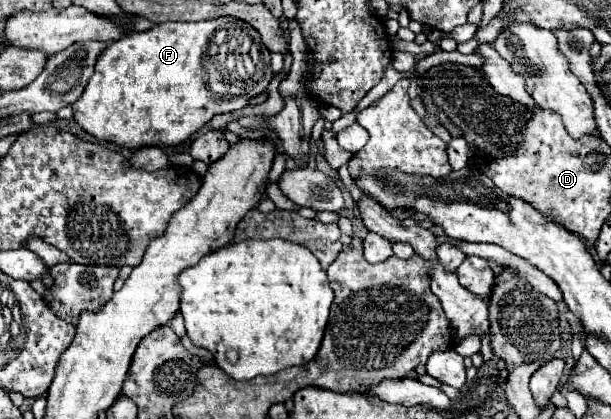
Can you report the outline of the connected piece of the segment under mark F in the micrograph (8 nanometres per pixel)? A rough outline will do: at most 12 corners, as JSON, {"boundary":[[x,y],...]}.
{"boundary":[[163,22],[105,48],[73,118],[181,144],[273,80],[251,24]]}

